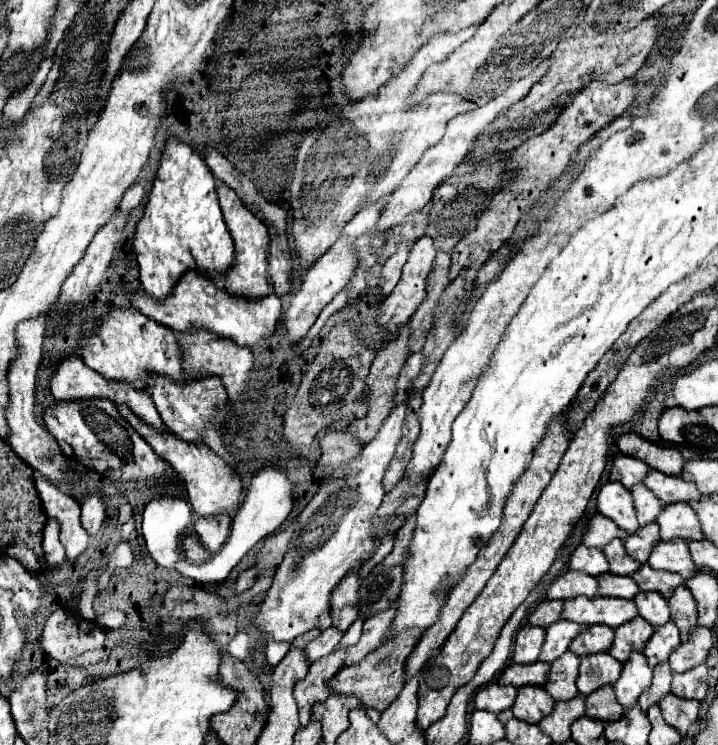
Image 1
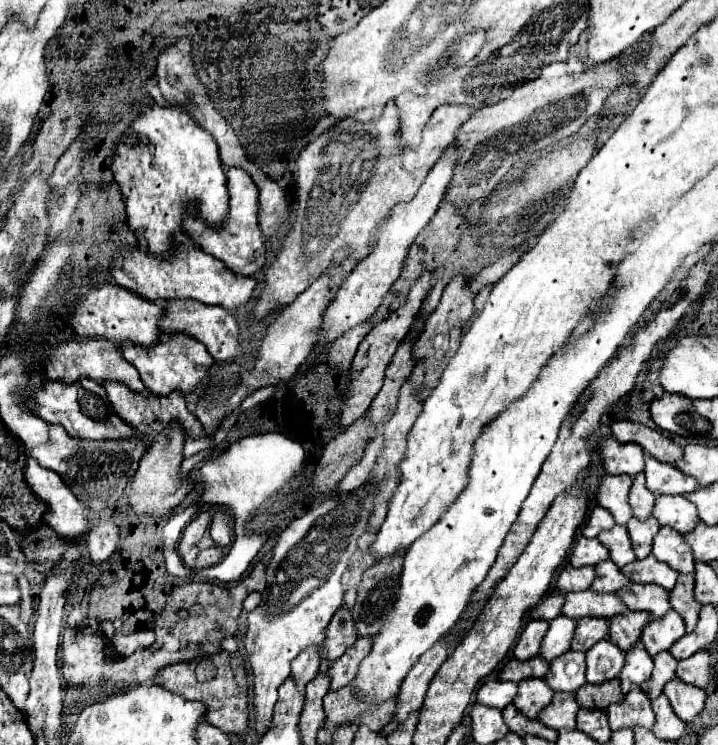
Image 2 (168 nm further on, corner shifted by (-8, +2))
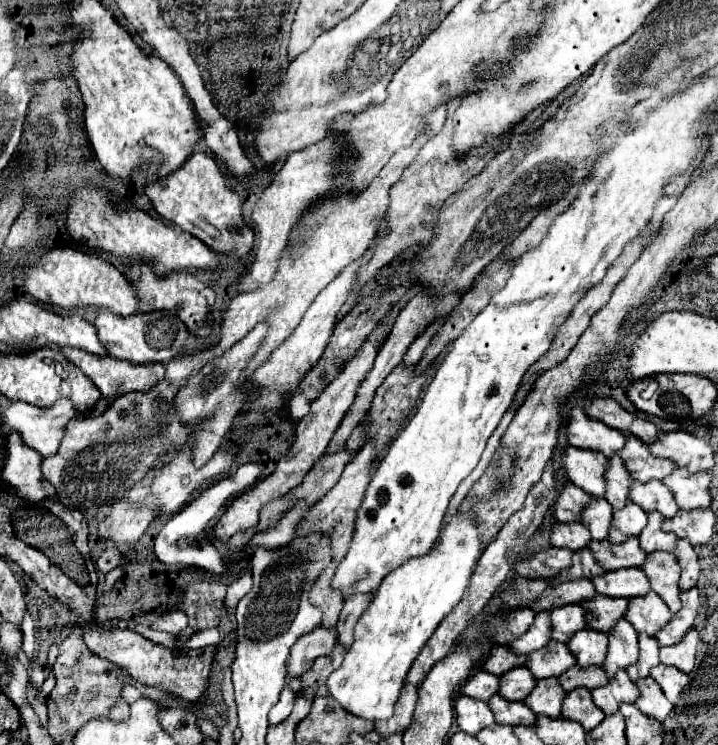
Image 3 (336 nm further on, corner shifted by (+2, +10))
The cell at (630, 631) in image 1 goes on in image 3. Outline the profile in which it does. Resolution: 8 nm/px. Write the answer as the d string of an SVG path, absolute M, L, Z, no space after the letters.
M597 596L593 600L587 600L581 604L585 614L587 614L587 622L593 630L597 632L609 632L613 630L613 626L625 616L629 600L617 600L617 598L607 598L607 596Z

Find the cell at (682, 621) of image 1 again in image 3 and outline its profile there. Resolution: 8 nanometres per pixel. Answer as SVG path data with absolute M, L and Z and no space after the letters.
M653 552L649 554L649 560L643 564L643 572L649 576L651 590L663 598L663 602L669 606L673 614L679 612L681 610L681 600L679 600L681 568L677 564L677 558L669 552Z

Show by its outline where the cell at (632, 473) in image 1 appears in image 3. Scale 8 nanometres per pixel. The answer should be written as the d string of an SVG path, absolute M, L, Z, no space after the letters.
M573 408L567 424L569 444L581 450L595 450L605 456L615 456L625 446L625 436L609 426L589 418L583 410Z

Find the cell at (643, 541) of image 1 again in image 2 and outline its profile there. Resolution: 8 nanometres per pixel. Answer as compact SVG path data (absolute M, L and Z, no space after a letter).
M649 516L647 520L631 518L627 522L627 528L629 528L629 538L631 538L631 546L633 546L635 556L645 558L651 552L651 544L653 544L653 538L659 530L659 522L653 516Z

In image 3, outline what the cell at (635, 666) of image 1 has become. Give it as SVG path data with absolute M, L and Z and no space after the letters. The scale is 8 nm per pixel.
M619 620L613 632L609 632L607 636L609 636L609 650L607 650L603 668L607 676L613 678L617 670L625 670L637 662L637 656L639 656L637 632L627 620Z

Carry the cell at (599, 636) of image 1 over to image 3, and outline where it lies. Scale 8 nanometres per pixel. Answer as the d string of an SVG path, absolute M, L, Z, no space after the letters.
M579 604L555 608L551 610L551 624L553 624L553 640L567 642L575 632L585 630L585 610Z

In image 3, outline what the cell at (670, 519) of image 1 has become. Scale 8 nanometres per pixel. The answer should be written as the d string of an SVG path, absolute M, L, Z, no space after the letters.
M651 480L651 482L645 482L645 484L633 482L629 498L631 498L631 502L639 504L645 512L657 510L665 518L673 518L679 512L677 502L673 500L673 494L659 480Z

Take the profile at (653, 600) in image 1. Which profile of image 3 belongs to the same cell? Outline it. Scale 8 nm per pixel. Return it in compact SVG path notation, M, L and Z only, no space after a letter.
M641 568L607 572L603 576L593 578L593 584L597 594L611 598L639 598L639 596L647 596L647 592L651 590L649 578Z

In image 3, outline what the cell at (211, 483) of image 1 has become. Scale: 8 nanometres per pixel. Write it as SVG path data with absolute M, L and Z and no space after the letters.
M65 348L63 354L79 366L103 394L103 398L119 398L123 392L149 392L155 384L165 378L165 364L129 364L127 360L117 360L111 356L89 356L89 352L81 352L77 348Z

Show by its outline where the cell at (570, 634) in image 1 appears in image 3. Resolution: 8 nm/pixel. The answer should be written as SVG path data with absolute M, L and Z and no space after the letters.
M541 612L535 616L535 622L527 630L527 634L513 640L513 644L509 644L509 648L513 648L513 652L517 652L517 654L531 654L535 650L541 650L545 644L549 644L549 640L551 640L549 612Z

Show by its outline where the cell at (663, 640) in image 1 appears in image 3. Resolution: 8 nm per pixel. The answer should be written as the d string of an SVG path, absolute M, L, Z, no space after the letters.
M649 592L639 600L631 600L629 612L625 612L625 620L633 624L639 634L645 632L649 636L655 636L657 630L669 624L671 616L673 614L669 612L667 604L655 592Z

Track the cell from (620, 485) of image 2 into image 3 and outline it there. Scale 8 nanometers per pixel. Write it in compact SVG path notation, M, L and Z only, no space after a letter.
M569 446L563 454L563 468L567 470L569 480L595 498L605 498L607 464L609 460L607 456L601 456L601 452Z

